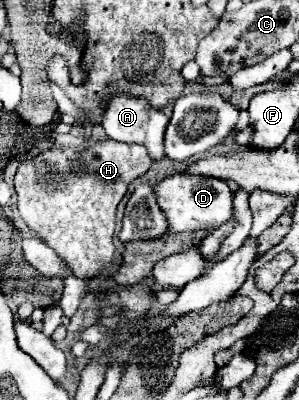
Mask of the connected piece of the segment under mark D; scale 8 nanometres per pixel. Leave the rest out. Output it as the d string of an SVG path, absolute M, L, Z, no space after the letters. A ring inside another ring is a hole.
M174 174L164 180L158 180L152 186L152 190L168 222L166 234L200 230L200 228L214 230L232 218L232 190L228 188L224 180L206 178L206 176L190 176L190 174Z

